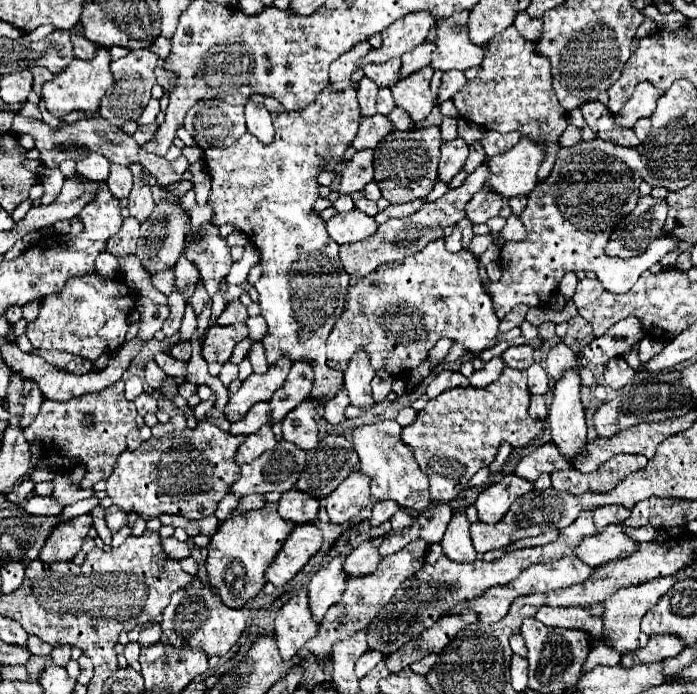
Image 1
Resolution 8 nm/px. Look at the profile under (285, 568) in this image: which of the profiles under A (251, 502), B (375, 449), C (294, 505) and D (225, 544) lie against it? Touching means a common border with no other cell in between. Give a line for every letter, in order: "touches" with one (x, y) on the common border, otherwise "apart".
A: apart
B: apart
C: touches (304, 522)
D: touches (277, 552)

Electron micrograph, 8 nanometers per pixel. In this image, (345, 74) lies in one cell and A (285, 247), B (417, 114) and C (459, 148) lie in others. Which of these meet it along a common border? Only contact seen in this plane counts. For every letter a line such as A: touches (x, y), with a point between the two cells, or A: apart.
A: touches (337, 91)
B: apart
C: apart

